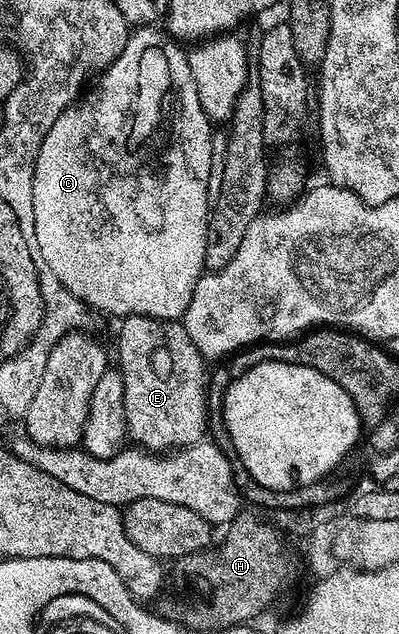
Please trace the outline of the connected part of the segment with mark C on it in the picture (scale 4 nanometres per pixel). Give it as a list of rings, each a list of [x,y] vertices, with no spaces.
[[[148,24],[134,29],[121,55],[100,75],[96,83],[97,90],[90,89],[72,106],[68,106],[59,116],[59,120],[55,120],[55,124],[51,124],[51,132],[47,132],[43,148],[39,148],[39,160],[35,164],[35,250],[40,261],[46,262],[57,279],[79,301],[94,311],[102,310],[105,314],[121,314],[120,316],[138,314],[148,318],[181,320],[185,317],[191,304],[191,296],[205,270],[205,241],[211,209],[209,173],[212,170],[214,173],[215,170],[214,127],[205,115],[203,104],[199,102],[199,92],[186,51],[181,51],[177,47],[180,45],[164,29],[156,30],[155,27],[156,25]]]

